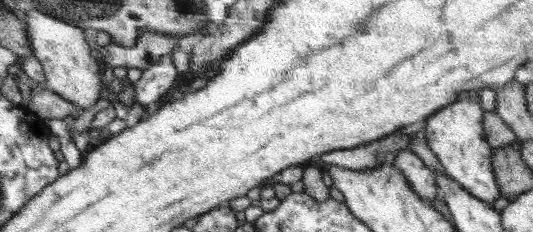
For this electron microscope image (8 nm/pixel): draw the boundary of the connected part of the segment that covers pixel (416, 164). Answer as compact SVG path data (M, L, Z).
M409 149L398 153L392 158L392 163L403 173L404 179L414 188L415 192L425 200L436 199L436 179L431 168Z

